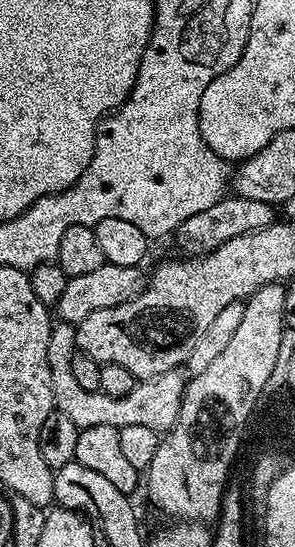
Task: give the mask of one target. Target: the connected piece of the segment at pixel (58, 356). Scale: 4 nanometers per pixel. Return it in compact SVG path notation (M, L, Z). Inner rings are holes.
M65 322L55 323L50 329L50 337L48 338L48 370L52 374L52 394L54 395L55 409L68 414L68 418L72 418L72 422L80 430L88 426L112 426L116 429L124 426L148 426L148 430L156 430L160 434L169 432L180 414L182 396L186 393L188 383L187 377L182 377L183 373L178 370L166 372L163 376L154 376L150 380L135 383L134 388L127 396L109 396L100 391L84 390L84 386L80 386L80 382L76 382L76 378L72 374L72 354L76 350L74 330L75 325Z

